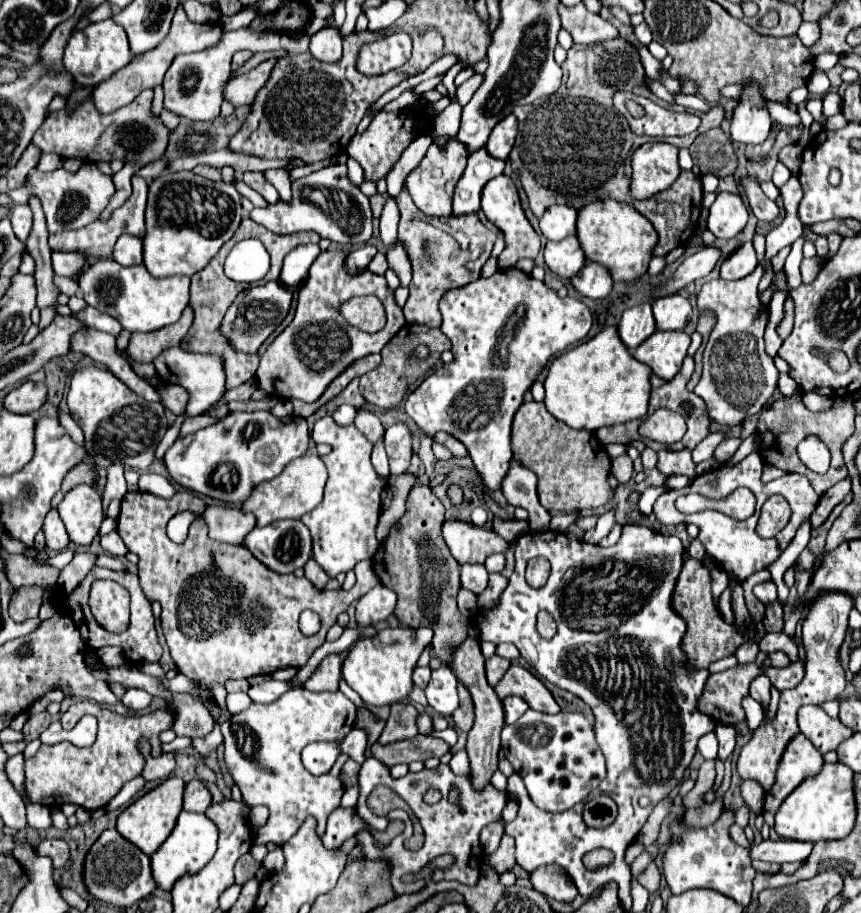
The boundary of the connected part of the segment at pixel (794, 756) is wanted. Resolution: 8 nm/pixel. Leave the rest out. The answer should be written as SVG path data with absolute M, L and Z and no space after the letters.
M796 734L786 746L782 760L776 770L776 782L764 796L764 810L762 816L768 826L774 826L774 814L778 812L784 798L806 778L816 776L824 766L822 754L814 748L814 744L804 736Z

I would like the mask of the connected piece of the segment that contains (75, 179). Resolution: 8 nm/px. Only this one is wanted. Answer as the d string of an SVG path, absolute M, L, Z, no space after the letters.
M84 162L76 174L66 172L64 168L54 170L54 172L38 172L38 170L34 170L28 176L24 186L14 190L5 190L13 204L27 203L32 194L36 198L40 198L50 234L62 232L62 230L78 230L82 226L88 226L110 204L110 198L114 196L114 192L116 192L116 186L114 186L112 178L102 174L96 168L96 164L88 164L88 162Z

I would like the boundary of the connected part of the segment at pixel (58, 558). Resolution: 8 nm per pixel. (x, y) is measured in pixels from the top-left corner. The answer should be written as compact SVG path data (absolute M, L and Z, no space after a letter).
M63 550L62 552L58 553L56 556L50 557L47 561L41 561L38 559L36 559L36 561L37 563L41 565L49 565L49 566L52 566L61 570L67 564L70 563L73 557L74 557L73 552L68 552L67 550L65 552L65 550Z

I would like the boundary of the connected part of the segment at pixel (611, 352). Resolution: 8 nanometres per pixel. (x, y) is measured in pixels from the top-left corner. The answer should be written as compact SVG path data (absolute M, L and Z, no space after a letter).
M608 326L588 342L558 356L544 380L548 412L574 430L596 432L602 426L612 426L636 418L644 418L650 398L652 370L638 362L618 338L616 326Z

